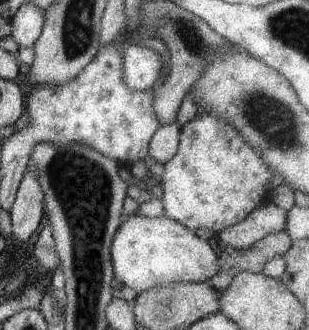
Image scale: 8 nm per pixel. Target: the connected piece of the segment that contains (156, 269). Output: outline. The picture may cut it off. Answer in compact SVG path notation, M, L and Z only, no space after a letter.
M131 215L125 218L115 231L109 250L115 278L120 280L122 286L132 288L137 293L171 283L200 283L210 279L218 269L218 257L206 240L201 240L196 232L179 222L165 217Z

